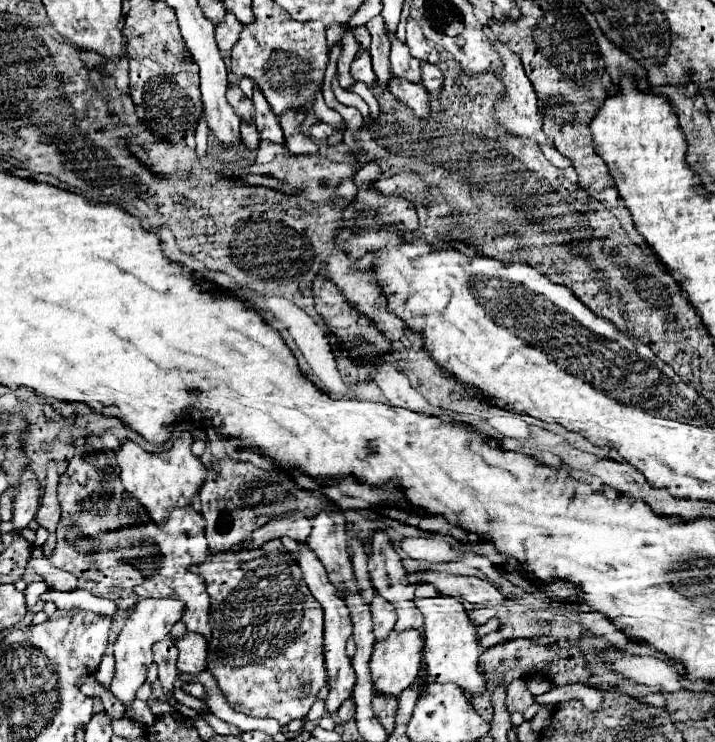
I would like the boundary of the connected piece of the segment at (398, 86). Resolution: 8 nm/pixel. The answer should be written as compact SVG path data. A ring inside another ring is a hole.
M391 77L387 89L401 99L405 105L409 105L419 117L427 117L429 115L429 101L427 101L427 89L421 83L411 83L405 81L401 77Z

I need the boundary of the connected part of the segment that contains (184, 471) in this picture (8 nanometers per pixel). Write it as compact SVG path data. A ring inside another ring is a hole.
M183 433L171 451L151 455L143 451L137 443L125 441L117 451L117 463L121 467L121 481L129 495L133 495L149 513L149 517L157 523L163 521L175 507L189 507L193 505L193 497L199 493L207 479L205 465L191 453L193 437Z

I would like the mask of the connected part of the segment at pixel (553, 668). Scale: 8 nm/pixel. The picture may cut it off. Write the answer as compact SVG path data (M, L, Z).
M515 639L515 641L507 641L507 643L499 643L487 651L481 653L479 657L479 667L481 673L487 677L487 691L485 695L471 695L469 701L475 707L475 711L489 723L493 717L493 703L491 703L491 693L495 691L497 683L509 685L513 679L527 679L531 675L543 673L551 679L553 685L571 685L571 683L587 683L589 681L589 667L585 663L585 657L581 655L581 651L577 647L545 647L545 645L537 645L533 641L527 639Z

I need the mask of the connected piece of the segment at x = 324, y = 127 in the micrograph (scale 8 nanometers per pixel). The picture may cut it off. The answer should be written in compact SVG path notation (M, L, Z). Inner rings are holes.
M317 123L317 125L311 127L311 137L313 137L313 139L327 139L327 137L331 137L335 131L337 131L337 129L333 129L333 127L327 125L327 123Z

